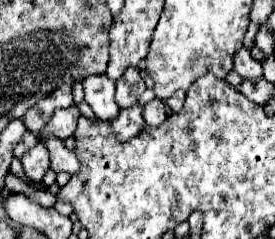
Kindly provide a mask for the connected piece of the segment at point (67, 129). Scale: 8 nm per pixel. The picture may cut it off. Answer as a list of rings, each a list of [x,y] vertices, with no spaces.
[[[76,106],[66,108],[66,110],[56,110],[56,112],[54,112],[54,118],[42,128],[40,136],[54,134],[54,136],[58,136],[60,140],[66,140],[66,138],[70,138],[70,136],[74,134],[80,116],[82,116],[82,114],[80,114],[80,110],[78,110]]]

